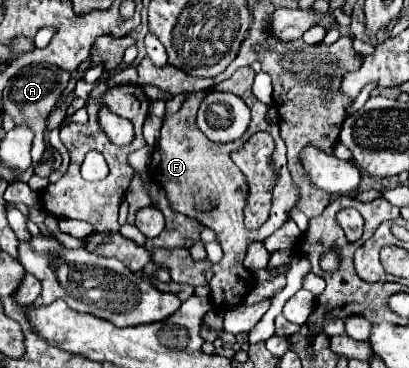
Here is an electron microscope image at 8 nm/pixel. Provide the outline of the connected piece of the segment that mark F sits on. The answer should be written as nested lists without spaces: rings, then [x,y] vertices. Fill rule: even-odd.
[[[242,67],[238,69],[230,79],[222,81],[218,85],[218,91],[234,91],[234,95],[238,95],[252,111],[252,121],[248,125],[250,131],[246,131],[242,135],[242,139],[238,141],[232,141],[232,143],[214,143],[210,141],[208,137],[204,137],[204,133],[198,129],[196,125],[196,111],[198,111],[198,105],[200,101],[206,97],[208,91],[196,91],[196,93],[188,93],[188,99],[186,103],[182,105],[180,111],[176,111],[172,117],[166,117],[164,119],[164,125],[162,125],[162,135],[158,139],[158,145],[152,153],[152,163],[150,163],[150,177],[162,185],[162,189],[166,191],[168,195],[168,201],[170,201],[170,207],[172,211],[176,213],[182,213],[190,219],[196,219],[200,221],[202,225],[210,227],[214,233],[216,233],[216,241],[220,243],[222,251],[224,251],[224,257],[220,259],[218,265],[210,263],[208,259],[204,261],[194,261],[190,255],[184,255],[184,249],[182,247],[176,247],[176,249],[156,249],[152,251],[152,261],[160,267],[166,267],[172,281],[180,281],[180,283],[188,283],[192,287],[196,285],[206,285],[210,287],[210,297],[212,297],[212,303],[214,307],[218,309],[230,309],[234,305],[240,305],[242,299],[250,293],[250,289],[256,285],[256,279],[254,279],[254,273],[248,271],[244,267],[244,257],[246,257],[246,249],[250,245],[250,241],[264,241],[266,237],[270,237],[276,229],[280,229],[286,221],[288,221],[288,213],[290,209],[298,203],[300,199],[300,191],[298,187],[294,187],[294,181],[290,177],[290,171],[286,167],[286,145],[284,141],[280,139],[278,135],[278,125],[276,123],[266,123],[266,111],[268,111],[268,105],[260,103],[254,95],[252,95],[252,79],[254,79],[254,69],[252,67]],[[258,131],[268,131],[274,139],[276,139],[276,151],[272,155],[272,161],[274,165],[280,169],[280,179],[274,187],[274,199],[272,199],[272,213],[270,213],[270,219],[256,231],[248,231],[242,223],[244,215],[244,199],[246,199],[246,187],[244,187],[244,175],[242,171],[232,163],[232,159],[228,157],[230,151],[236,151],[240,149],[248,139],[250,135],[258,133]],[[200,185],[200,193],[202,193],[202,199],[198,201],[204,201],[210,197],[214,197],[214,201],[218,203],[218,207],[212,211],[212,213],[200,213],[194,209],[194,189],[198,189]],[[206,269],[212,269],[214,271],[214,279],[212,281],[206,281],[204,277],[204,271]]]

